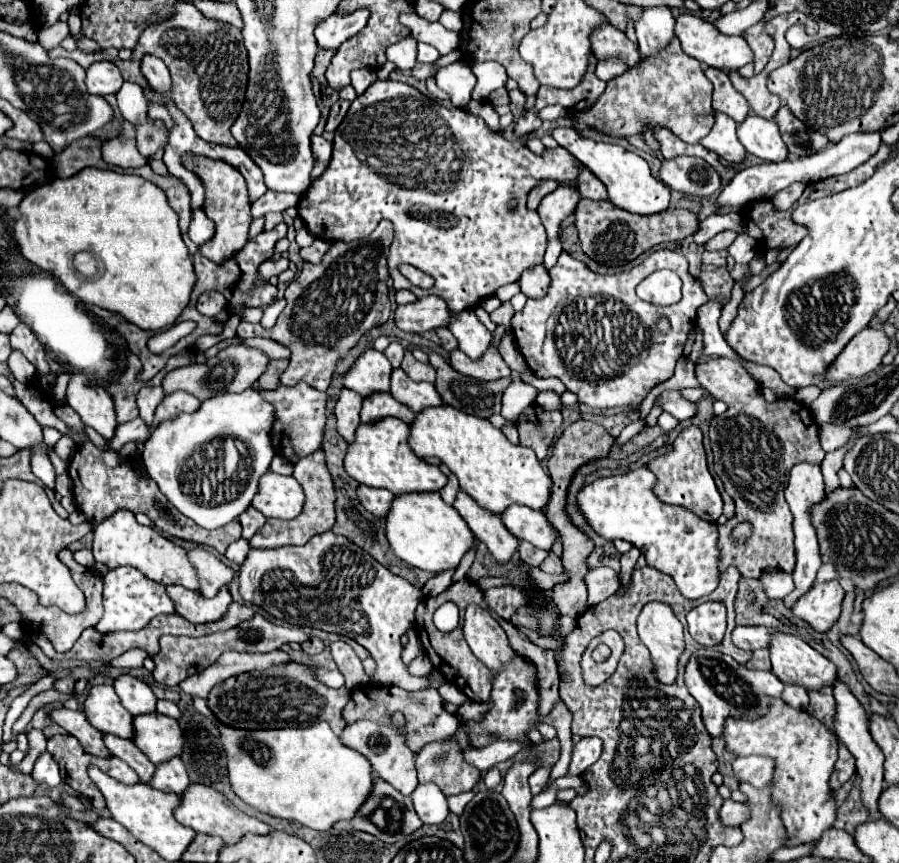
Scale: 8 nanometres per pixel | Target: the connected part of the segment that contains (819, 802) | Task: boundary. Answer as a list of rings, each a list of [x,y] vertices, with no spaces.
[[[769,699],[769,709],[759,719],[733,719],[727,717],[723,725],[725,749],[737,757],[765,755],[775,759],[771,779],[771,801],[781,813],[781,821],[787,829],[787,845],[795,847],[821,837],[821,833],[833,827],[837,817],[835,793],[829,785],[833,765],[837,761],[839,741],[819,719],[805,709],[795,709],[783,699]]]

